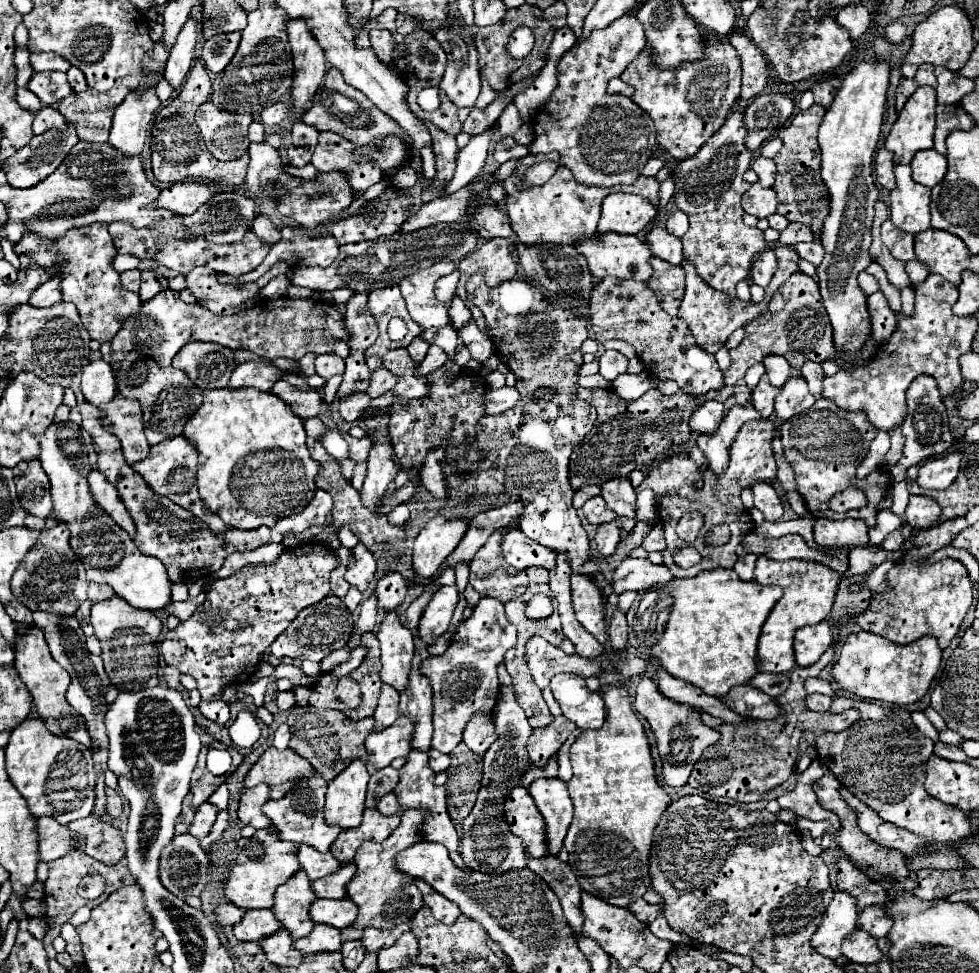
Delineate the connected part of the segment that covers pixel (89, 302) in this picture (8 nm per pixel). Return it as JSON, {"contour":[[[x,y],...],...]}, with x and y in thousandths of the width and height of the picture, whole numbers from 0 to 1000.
{"contour":[[[100,228],[90,234],[76,234],[69,236],[63,245],[39,245],[35,238],[27,238],[27,243],[20,245],[20,251],[14,251],[14,259],[29,261],[37,267],[41,275],[53,277],[59,271],[59,265],[65,265],[65,271],[55,280],[65,288],[65,304],[63,308],[78,312],[84,335],[90,339],[94,349],[112,351],[118,341],[123,339],[127,327],[133,321],[141,321],[143,304],[137,300],[131,300],[123,292],[123,282],[114,275],[114,267],[121,261],[114,249],[114,243],[110,240],[110,230]]]}

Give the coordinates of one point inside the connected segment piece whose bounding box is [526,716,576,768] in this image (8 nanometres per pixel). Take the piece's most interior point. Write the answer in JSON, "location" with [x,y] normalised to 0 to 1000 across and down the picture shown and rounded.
{"location":[555,764]}

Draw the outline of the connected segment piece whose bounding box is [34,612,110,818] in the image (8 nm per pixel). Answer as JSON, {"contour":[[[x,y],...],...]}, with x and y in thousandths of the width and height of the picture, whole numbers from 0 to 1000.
{"contour":[[[35,629],[35,641],[45,647],[47,660],[49,660],[51,670],[53,670],[53,676],[74,697],[74,701],[69,705],[69,711],[67,711],[67,719],[86,738],[90,754],[92,754],[92,761],[94,761],[94,779],[96,779],[96,789],[98,789],[98,798],[100,798],[96,837],[100,841],[104,841],[104,839],[110,837],[110,832],[108,832],[108,814],[106,814],[108,808],[106,808],[106,800],[104,800],[106,783],[110,781],[110,756],[108,756],[108,746],[106,746],[106,734],[110,730],[110,724],[108,724],[106,715],[108,715],[110,705],[112,705],[110,693],[106,691],[104,676],[90,670],[90,666],[88,666],[88,654],[86,654],[86,650],[84,650],[84,645],[82,645],[82,641],[80,641],[78,635],[67,635],[67,633],[59,635],[59,633],[51,633],[49,629]]]}

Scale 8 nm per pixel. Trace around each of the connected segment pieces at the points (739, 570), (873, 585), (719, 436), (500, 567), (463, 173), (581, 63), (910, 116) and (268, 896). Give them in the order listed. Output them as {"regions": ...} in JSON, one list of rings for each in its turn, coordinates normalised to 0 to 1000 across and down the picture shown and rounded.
{"regions":[[[[762,569],[762,571],[754,573],[754,578],[750,580],[750,586],[752,586],[752,590],[754,590],[758,596],[768,596],[770,578],[772,578],[772,571],[770,571],[770,569]]],[[[905,576],[901,578],[897,584],[891,586],[891,590],[885,594],[885,602],[891,606],[891,608],[909,608],[909,604],[905,604],[905,598],[903,598],[903,592],[905,588],[915,580],[915,576]]],[[[764,411],[760,417],[758,415],[750,415],[744,425],[740,428],[735,440],[729,446],[721,446],[721,448],[713,448],[713,458],[717,460],[717,465],[723,471],[723,479],[727,485],[735,487],[742,483],[744,477],[744,460],[750,454],[754,442],[758,440],[758,436],[762,436],[764,432],[778,432],[778,428],[770,421],[768,411]]],[[[525,541],[509,543],[503,547],[498,557],[486,567],[480,578],[480,600],[492,610],[511,617],[513,621],[529,615],[537,608],[539,592],[533,586],[517,580],[513,569],[513,549]]],[[[503,132],[488,138],[488,140],[482,140],[478,150],[472,152],[466,160],[466,177],[464,177],[464,183],[460,185],[460,189],[456,191],[456,197],[462,199],[470,193],[474,193],[476,189],[482,187],[482,183],[494,173],[494,166],[496,166],[496,160],[498,160],[498,150],[501,150],[501,142],[503,142]]],[[[635,16],[627,21],[623,27],[615,31],[607,31],[601,41],[590,43],[582,53],[578,53],[570,64],[570,88],[566,90],[562,103],[554,109],[554,113],[545,119],[545,146],[541,148],[541,158],[574,158],[574,169],[586,177],[586,183],[594,189],[605,191],[631,191],[646,189],[648,183],[654,181],[654,173],[666,162],[670,152],[670,132],[668,123],[652,109],[646,101],[621,97],[621,84],[631,80],[639,68],[652,58],[652,53],[660,47],[658,29],[650,16]]],[[[940,88],[927,101],[905,142],[905,152],[913,158],[913,169],[930,169],[938,154],[952,152],[956,132],[954,111],[956,95],[950,88]]],[[[276,851],[261,853],[261,857],[255,861],[245,861],[239,876],[239,890],[229,906],[231,925],[249,935],[278,933],[280,915],[306,894],[302,878],[302,867],[284,863],[284,857],[280,853],[276,857]]]]}

